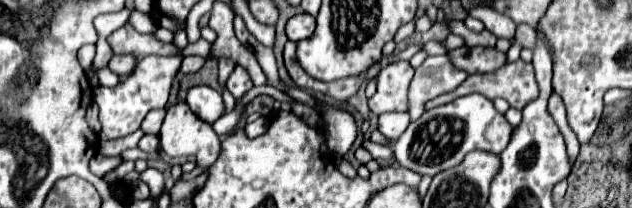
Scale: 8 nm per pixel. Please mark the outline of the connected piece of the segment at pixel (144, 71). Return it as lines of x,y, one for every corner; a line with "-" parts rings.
147,56
143,58
137,68
131,72
127,80
117,84
115,88
105,88
99,86
93,90
93,100
99,106
99,122
101,122
101,140
109,138
119,138
135,132
145,114
153,108
165,108
167,98
169,98
169,88
173,82
173,76
177,74
181,66
181,56

